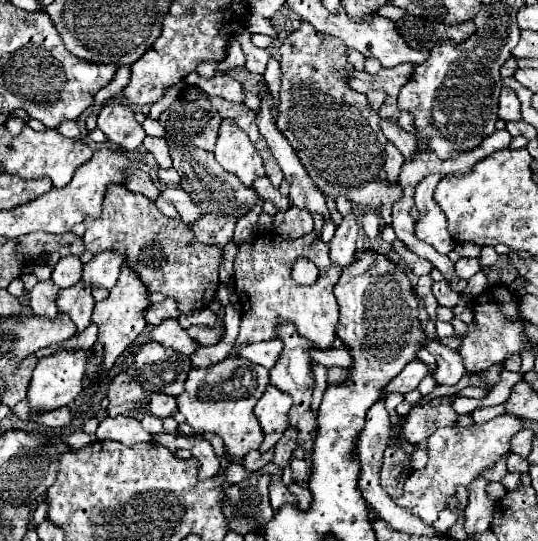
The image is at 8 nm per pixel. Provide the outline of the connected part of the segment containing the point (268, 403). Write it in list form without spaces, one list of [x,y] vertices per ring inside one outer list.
[[[267,385],[265,393],[255,405],[255,417],[261,423],[261,429],[265,433],[265,439],[261,443],[261,451],[271,449],[287,429],[287,411],[291,407],[291,397],[287,393],[279,391],[273,385]]]

